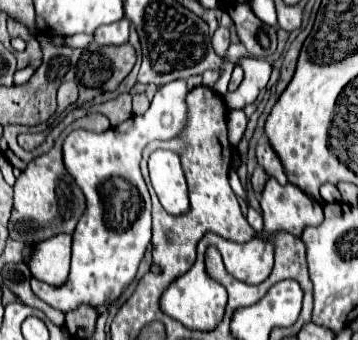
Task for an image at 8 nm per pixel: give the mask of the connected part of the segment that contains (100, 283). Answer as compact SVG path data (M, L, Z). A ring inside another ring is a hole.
M175 80L157 90L143 116L131 116L121 126L109 128L103 134L75 130L67 136L63 144L65 166L81 186L87 198L87 210L75 230L69 282L61 288L51 288L31 278L33 292L53 308L69 312L79 304L113 306L135 278L137 266L152 238L152 203L139 170L141 152L151 140L181 136L187 124L187 92L187 82Z

